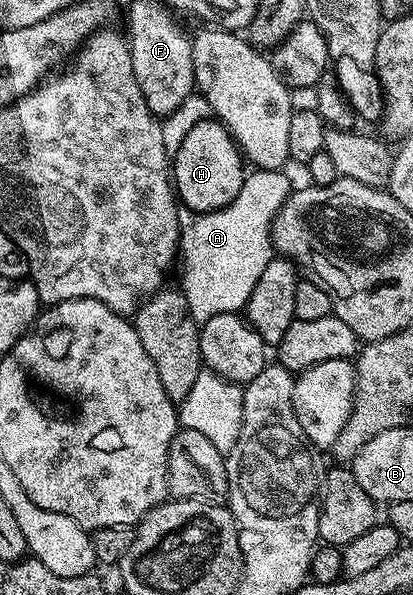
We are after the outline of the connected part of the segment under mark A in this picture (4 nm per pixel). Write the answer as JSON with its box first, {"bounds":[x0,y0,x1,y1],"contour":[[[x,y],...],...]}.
{"bounds":[179,169,291,259],"contour":[[[253,169],[246,174],[239,189],[239,197],[219,211],[194,213],[188,209],[181,211],[181,246],[179,251],[189,251],[189,259],[267,259],[275,257],[273,246],[273,221],[279,209],[288,201],[291,194],[289,179],[284,170],[262,171]]]}

